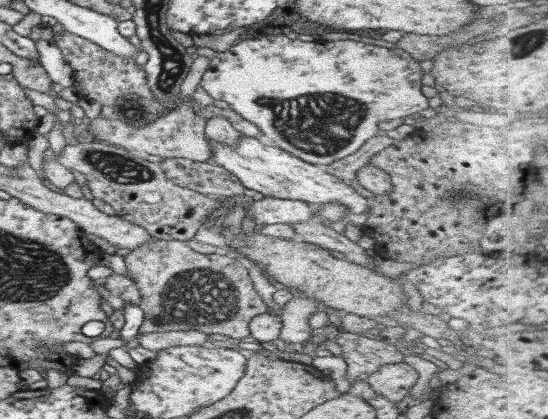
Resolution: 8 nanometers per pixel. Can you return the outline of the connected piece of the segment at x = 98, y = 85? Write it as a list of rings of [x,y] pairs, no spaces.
[[[66,31],[63,34],[56,34],[55,32],[52,34],[51,45],[55,45],[59,49],[63,61],[72,69],[74,79],[79,80],[80,87],[76,87],[74,83],[73,86],[83,99],[98,101],[101,105],[110,105],[112,107],[115,100],[128,95],[138,95],[142,98],[154,100],[147,87],[146,75],[142,70],[142,66],[136,66],[134,63],[135,57],[121,59],[119,56],[103,50],[101,47],[95,45],[95,43],[91,43],[87,39],[83,39],[73,33],[67,33]]]

